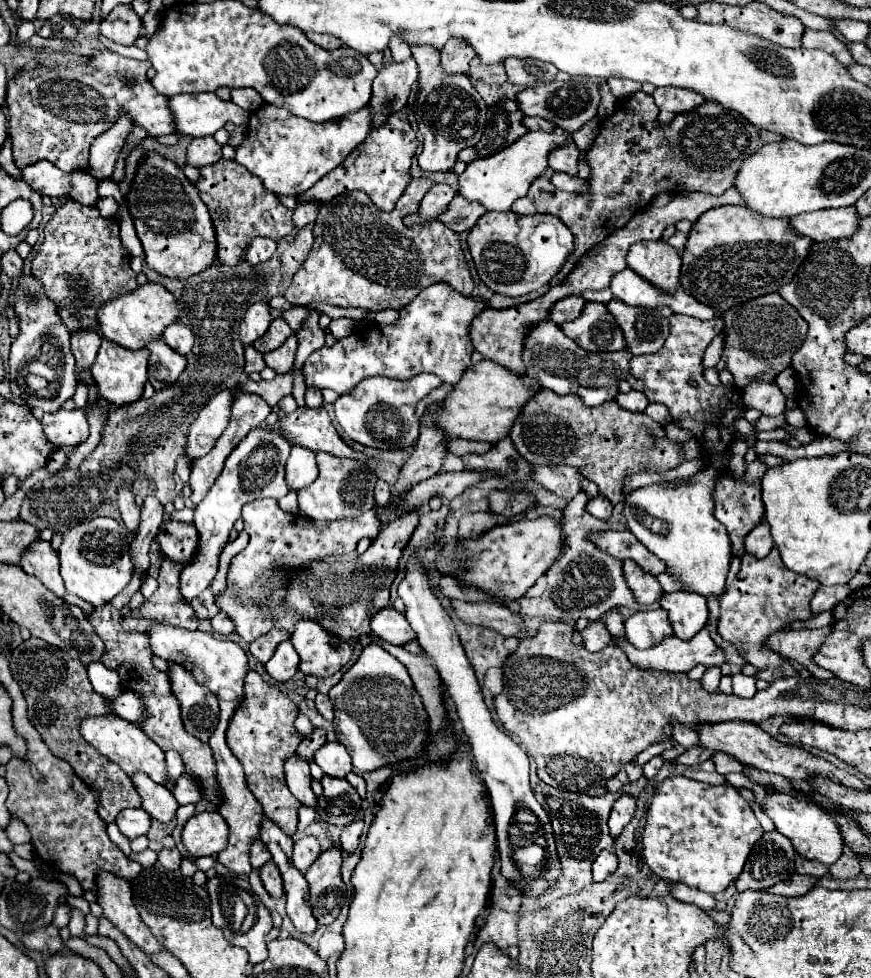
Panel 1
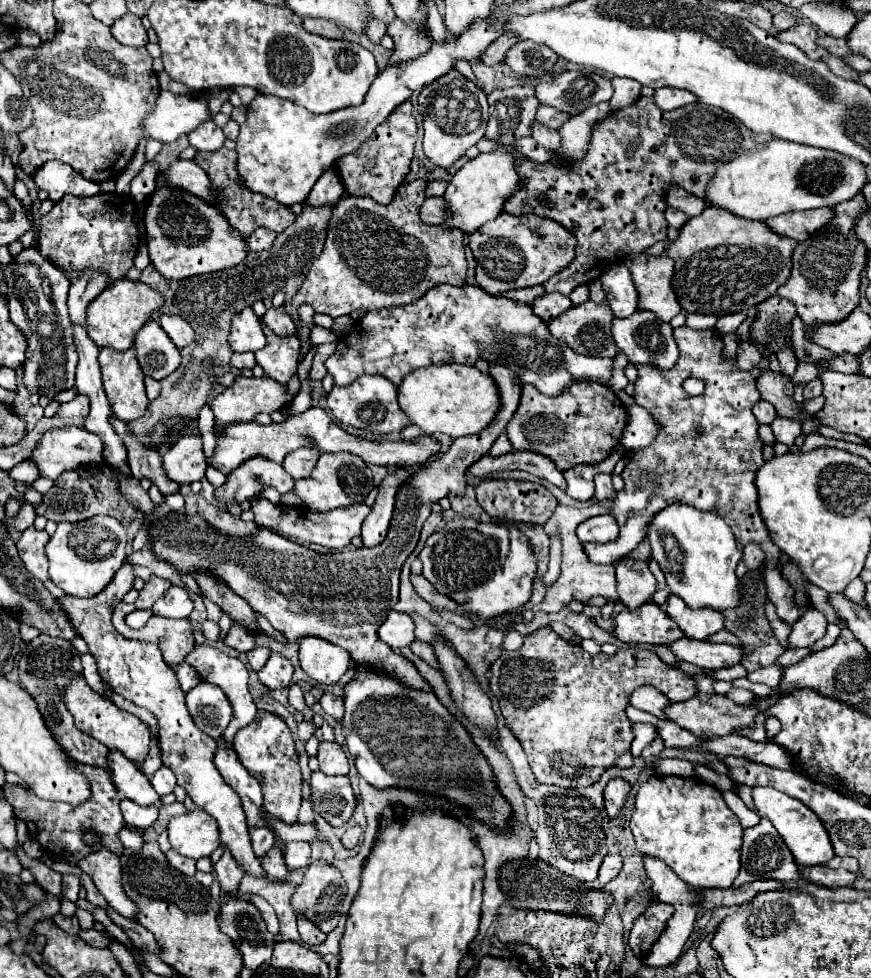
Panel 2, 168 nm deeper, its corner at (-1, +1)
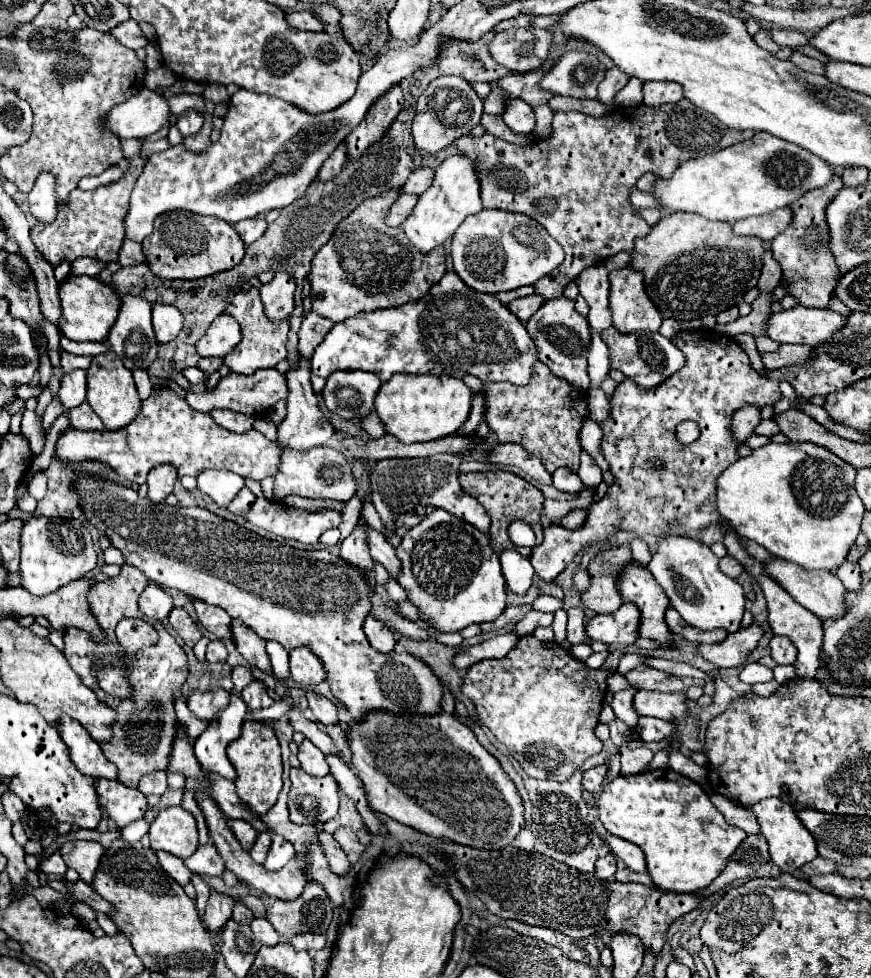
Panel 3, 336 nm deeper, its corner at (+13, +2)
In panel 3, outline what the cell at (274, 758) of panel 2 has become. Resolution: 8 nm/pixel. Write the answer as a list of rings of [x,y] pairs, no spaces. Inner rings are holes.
[[[246,721],[242,727],[242,735],[238,741],[230,743],[228,759],[236,769],[236,793],[240,801],[256,815],[264,815],[278,799],[282,789],[282,761],[280,761],[280,745],[274,735],[274,729],[266,723]]]

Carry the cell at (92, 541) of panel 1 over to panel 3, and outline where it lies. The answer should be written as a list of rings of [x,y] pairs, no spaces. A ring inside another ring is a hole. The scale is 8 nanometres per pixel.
[[[32,517],[20,535],[20,575],[22,587],[34,595],[48,595],[70,581],[84,577],[96,567],[96,551],[90,533],[76,519]]]

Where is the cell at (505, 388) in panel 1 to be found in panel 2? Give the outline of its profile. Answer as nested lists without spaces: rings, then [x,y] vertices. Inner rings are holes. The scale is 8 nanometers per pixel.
[[[440,364],[416,370],[398,386],[400,408],[426,434],[444,432],[452,438],[480,434],[500,410],[500,390],[490,374],[466,364]]]

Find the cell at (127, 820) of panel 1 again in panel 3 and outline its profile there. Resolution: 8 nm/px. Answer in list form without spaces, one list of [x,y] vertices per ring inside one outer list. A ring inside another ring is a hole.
[[[96,779],[96,791],[106,807],[106,815],[118,825],[126,827],[128,823],[144,817],[146,797],[138,789],[130,789],[112,779]]]

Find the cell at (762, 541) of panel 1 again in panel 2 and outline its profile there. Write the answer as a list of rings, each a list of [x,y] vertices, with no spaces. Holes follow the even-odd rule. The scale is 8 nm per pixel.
[[[750,542],[750,544],[744,546],[744,562],[746,562],[748,570],[756,570],[756,568],[764,562],[764,558],[766,558],[766,556],[764,556],[760,544]]]

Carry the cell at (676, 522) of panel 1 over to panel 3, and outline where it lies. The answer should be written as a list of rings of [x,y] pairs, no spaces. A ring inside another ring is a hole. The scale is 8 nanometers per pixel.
[[[660,535],[658,549],[654,551],[648,567],[668,595],[670,605],[688,625],[702,631],[724,629],[734,633],[740,629],[746,603],[744,591],[736,579],[730,579],[718,569],[718,557],[708,545],[680,535]]]

